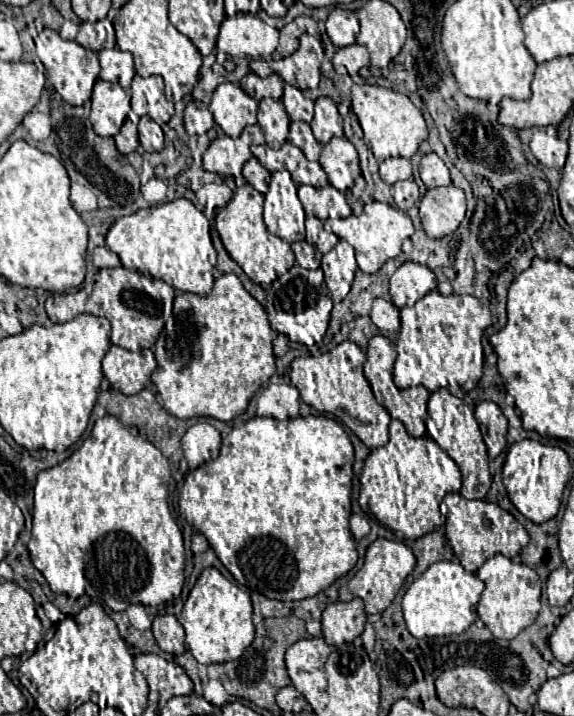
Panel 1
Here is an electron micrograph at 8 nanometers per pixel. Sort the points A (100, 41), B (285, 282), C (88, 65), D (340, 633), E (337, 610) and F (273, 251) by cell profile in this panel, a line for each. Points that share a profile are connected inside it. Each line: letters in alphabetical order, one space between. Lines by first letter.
A
B
C
D E
F

